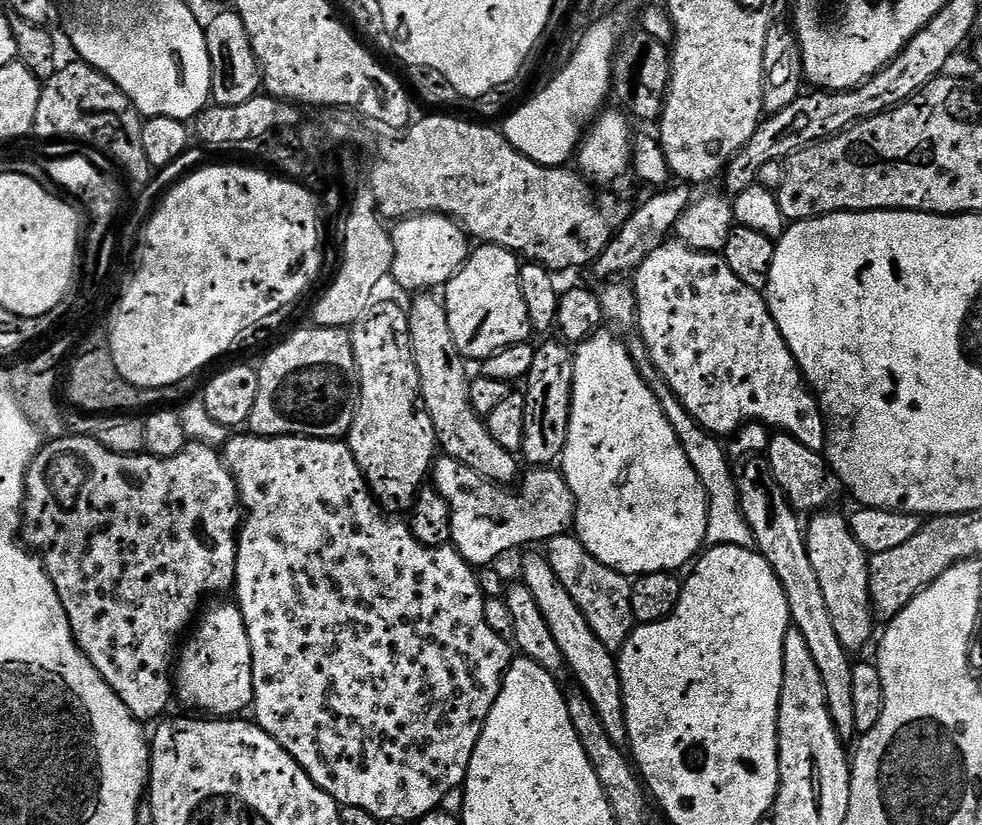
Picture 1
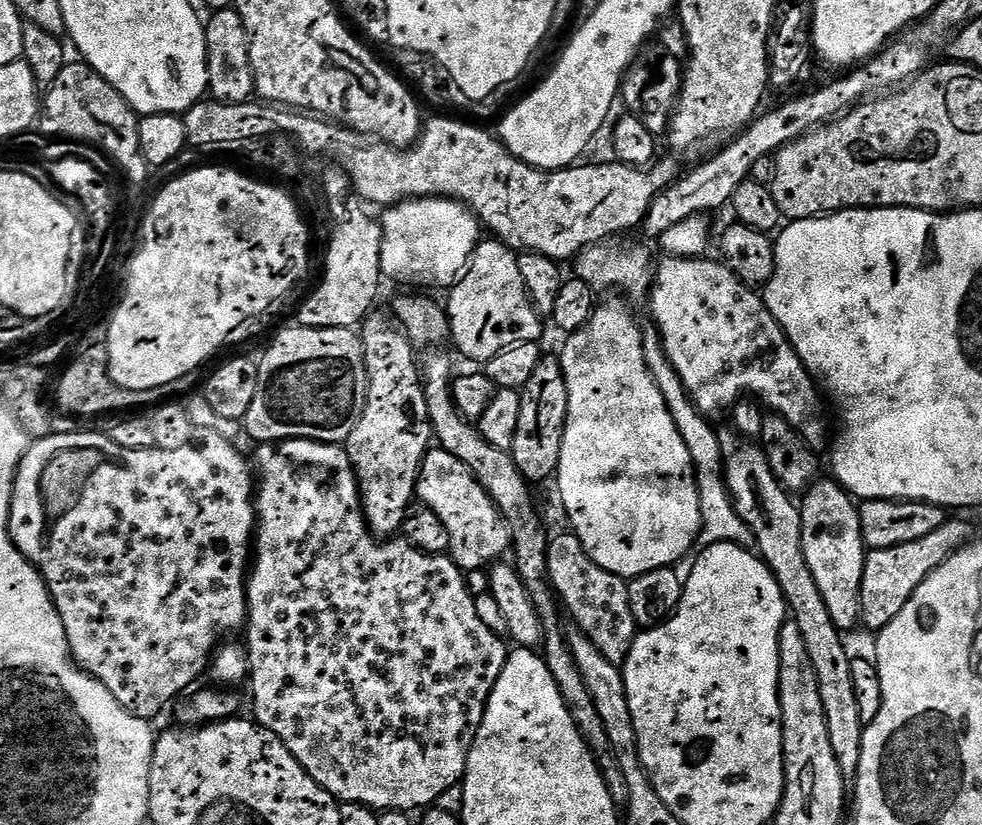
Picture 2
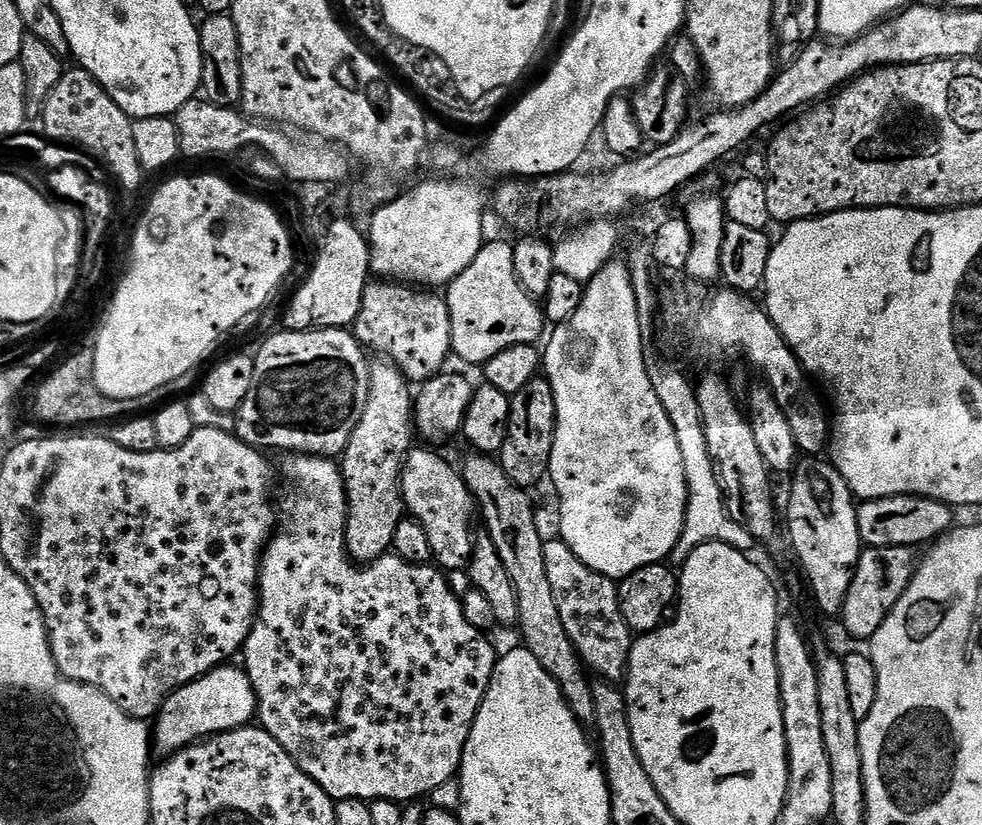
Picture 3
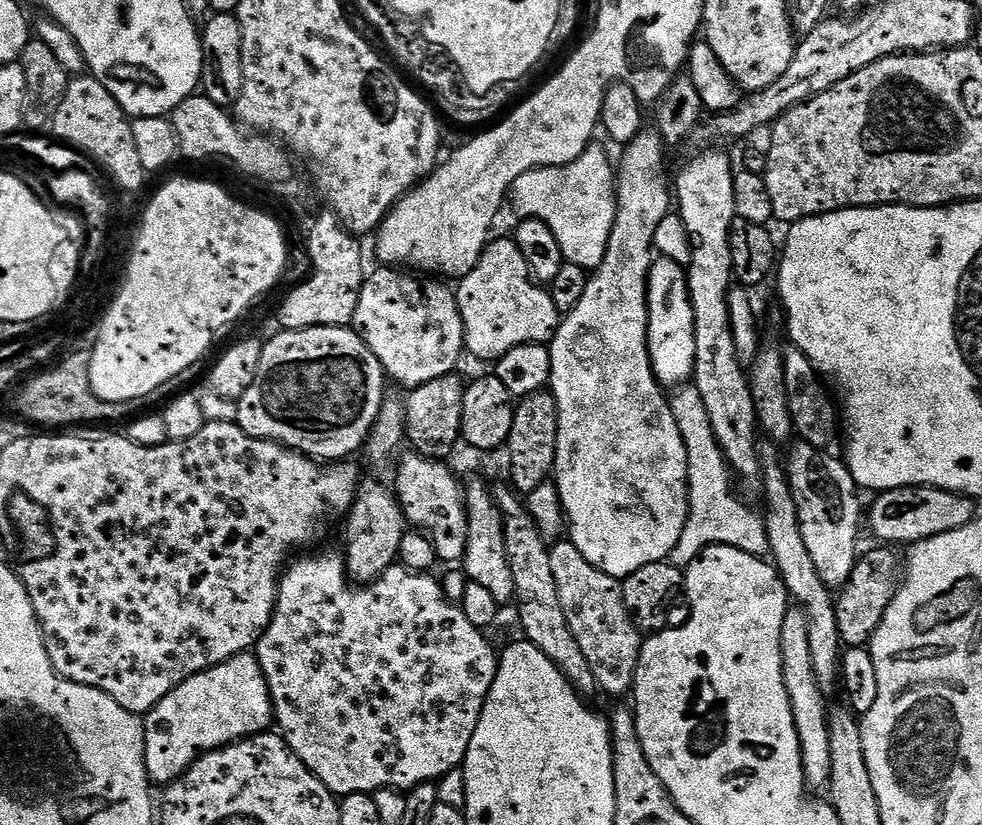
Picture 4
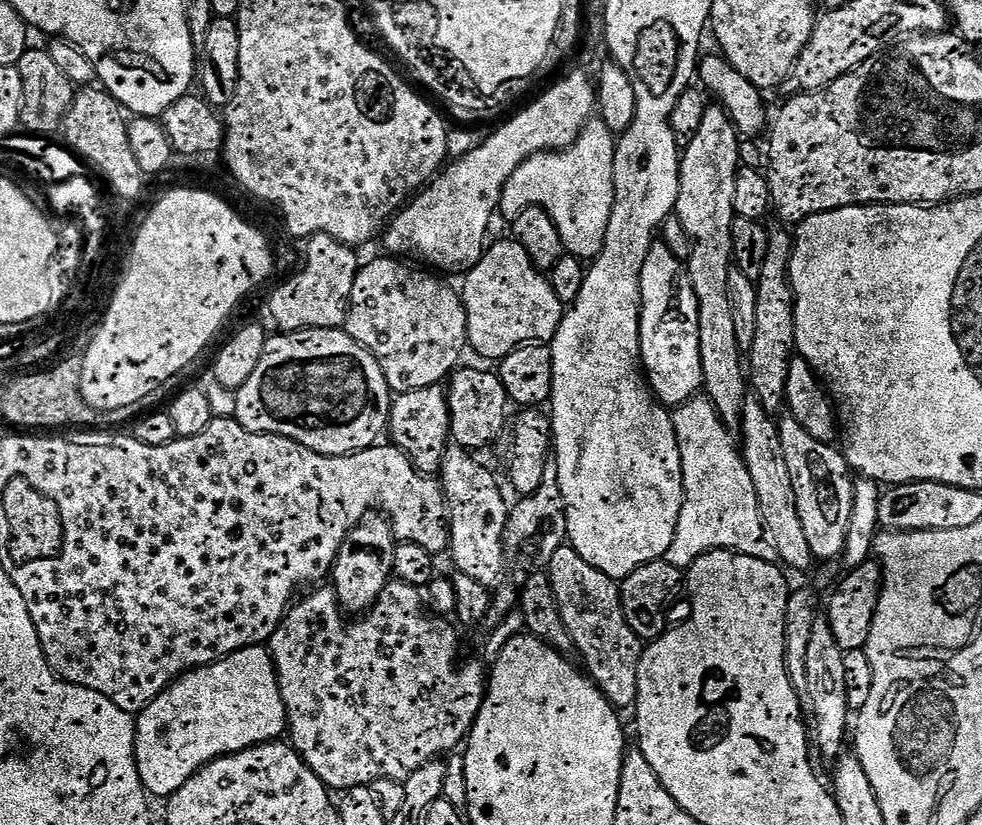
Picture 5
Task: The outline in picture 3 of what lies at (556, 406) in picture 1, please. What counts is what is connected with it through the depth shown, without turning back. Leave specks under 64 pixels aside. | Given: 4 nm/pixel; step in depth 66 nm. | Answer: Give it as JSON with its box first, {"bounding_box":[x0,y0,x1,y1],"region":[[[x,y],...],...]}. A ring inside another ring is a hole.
{"bounding_box":[498,378,556,490],"region":[[[537,378],[515,393],[511,401],[512,414],[508,423],[508,437],[498,453],[498,459],[519,488],[532,490],[543,476],[545,479],[549,475],[548,467],[556,437],[556,394],[551,381],[547,378]]]}

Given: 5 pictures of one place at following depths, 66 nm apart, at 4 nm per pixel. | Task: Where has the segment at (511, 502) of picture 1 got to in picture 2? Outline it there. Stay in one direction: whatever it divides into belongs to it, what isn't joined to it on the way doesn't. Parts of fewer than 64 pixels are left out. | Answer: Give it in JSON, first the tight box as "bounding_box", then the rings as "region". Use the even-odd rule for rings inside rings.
{"bounding_box":[415,446,512,574],"region":[[[439,446],[429,447],[424,456],[424,467],[420,469],[420,477],[416,483],[415,499],[426,505],[438,518],[442,518],[442,526],[448,531],[447,555],[465,574],[476,572],[479,568],[487,569],[493,562],[499,561],[503,552],[512,547],[512,530],[508,526],[504,513],[486,494],[486,490],[474,478],[470,466],[454,454]]]}

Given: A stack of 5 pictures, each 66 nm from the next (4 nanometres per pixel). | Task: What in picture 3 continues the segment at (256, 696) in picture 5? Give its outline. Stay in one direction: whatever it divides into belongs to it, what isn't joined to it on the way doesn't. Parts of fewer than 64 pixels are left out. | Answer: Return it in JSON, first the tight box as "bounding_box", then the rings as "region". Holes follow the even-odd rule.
{"bounding_box":[154,666,258,754],"region":[[[221,666],[182,686],[161,707],[154,720],[154,748],[175,754],[221,732],[233,732],[253,723],[258,712],[256,690],[243,667]]]}

